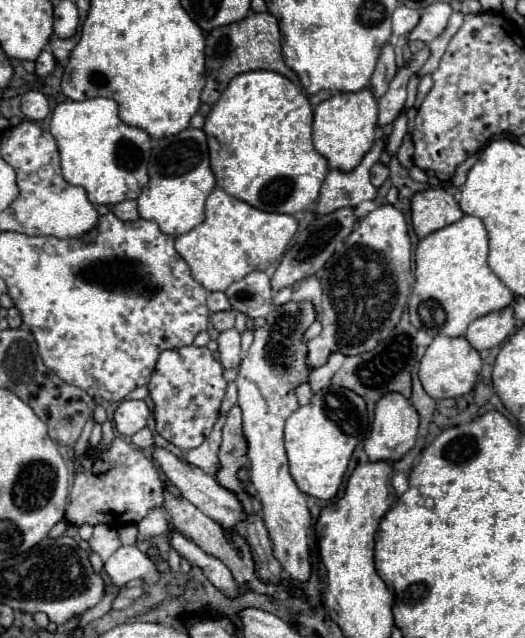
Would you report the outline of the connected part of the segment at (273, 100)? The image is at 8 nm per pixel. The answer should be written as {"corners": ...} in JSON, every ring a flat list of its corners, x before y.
{"corners":[[248,71,248,73,236,75,230,81,230,85,226,87,226,91,220,95,220,99,214,103,210,115,206,117,204,133,208,137,210,165,212,165,212,171,216,175,216,185,220,189,224,189,226,193,234,195,236,199,242,199,242,201,246,201,246,203,250,203,250,205,254,205,256,209,262,209,262,211,276,211,276,213,288,213,288,215,294,215,298,211,306,211,318,201,322,179,326,179,326,173,328,173,328,161,312,145,312,105,310,105,306,93,298,85,294,85,290,79,286,79,284,75,274,73,274,71]]}

